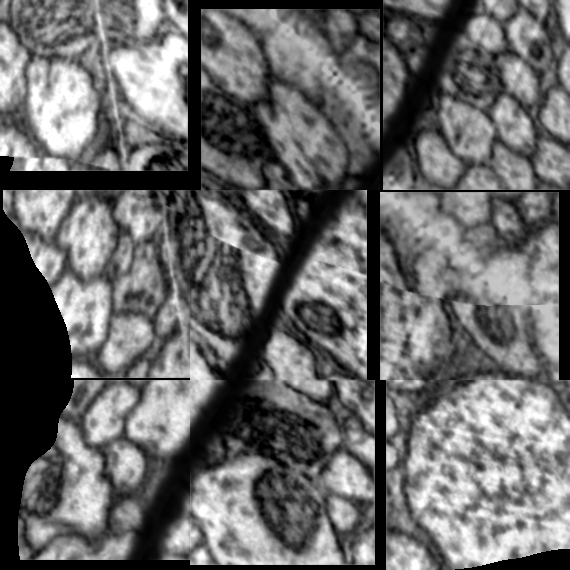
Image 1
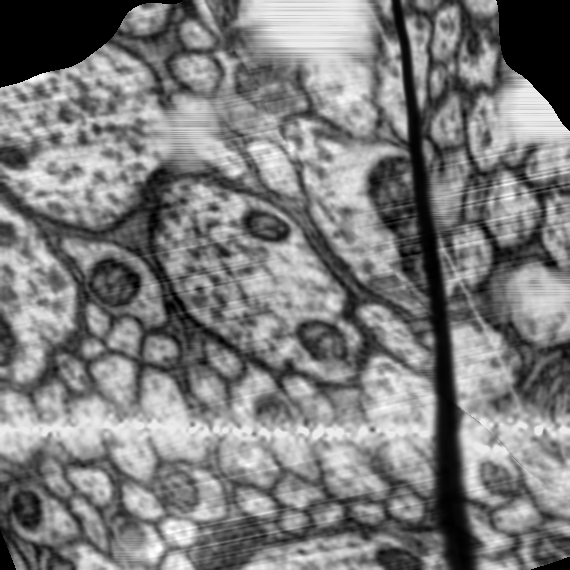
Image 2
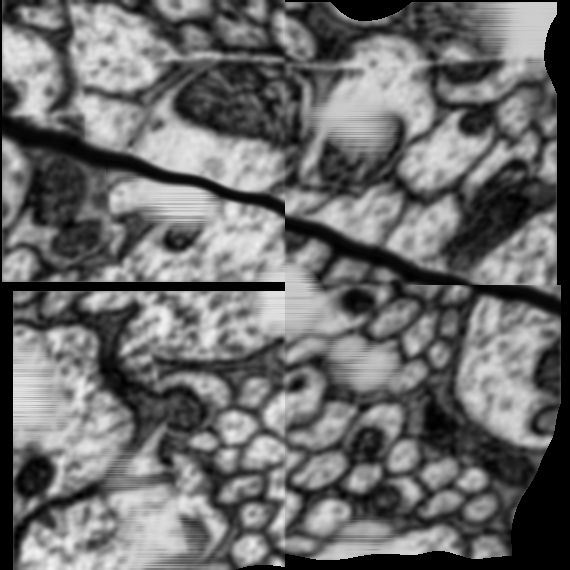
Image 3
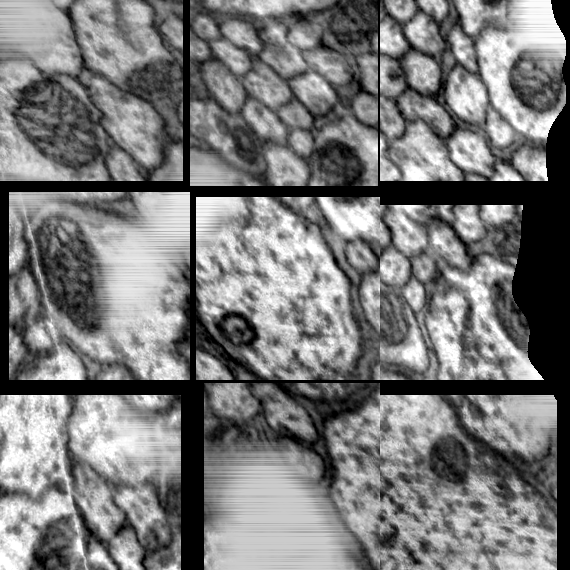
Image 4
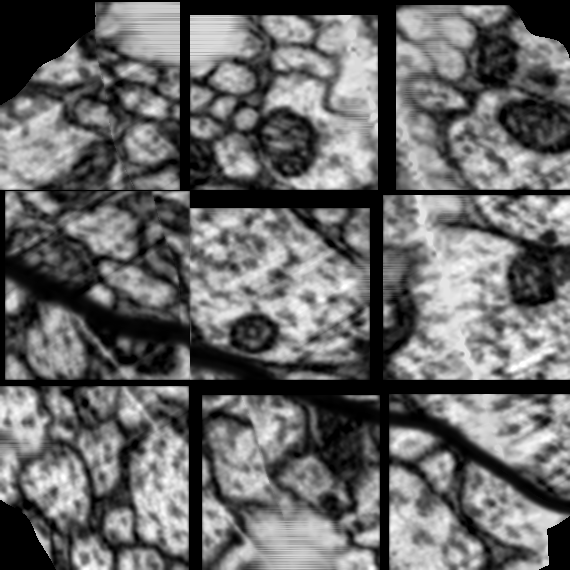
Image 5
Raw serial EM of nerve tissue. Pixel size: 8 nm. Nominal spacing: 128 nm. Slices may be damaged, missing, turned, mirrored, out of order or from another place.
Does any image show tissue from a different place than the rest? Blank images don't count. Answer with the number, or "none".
none

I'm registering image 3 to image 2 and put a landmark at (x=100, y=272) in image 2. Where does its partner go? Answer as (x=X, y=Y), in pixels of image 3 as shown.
(x=155, y=457)

